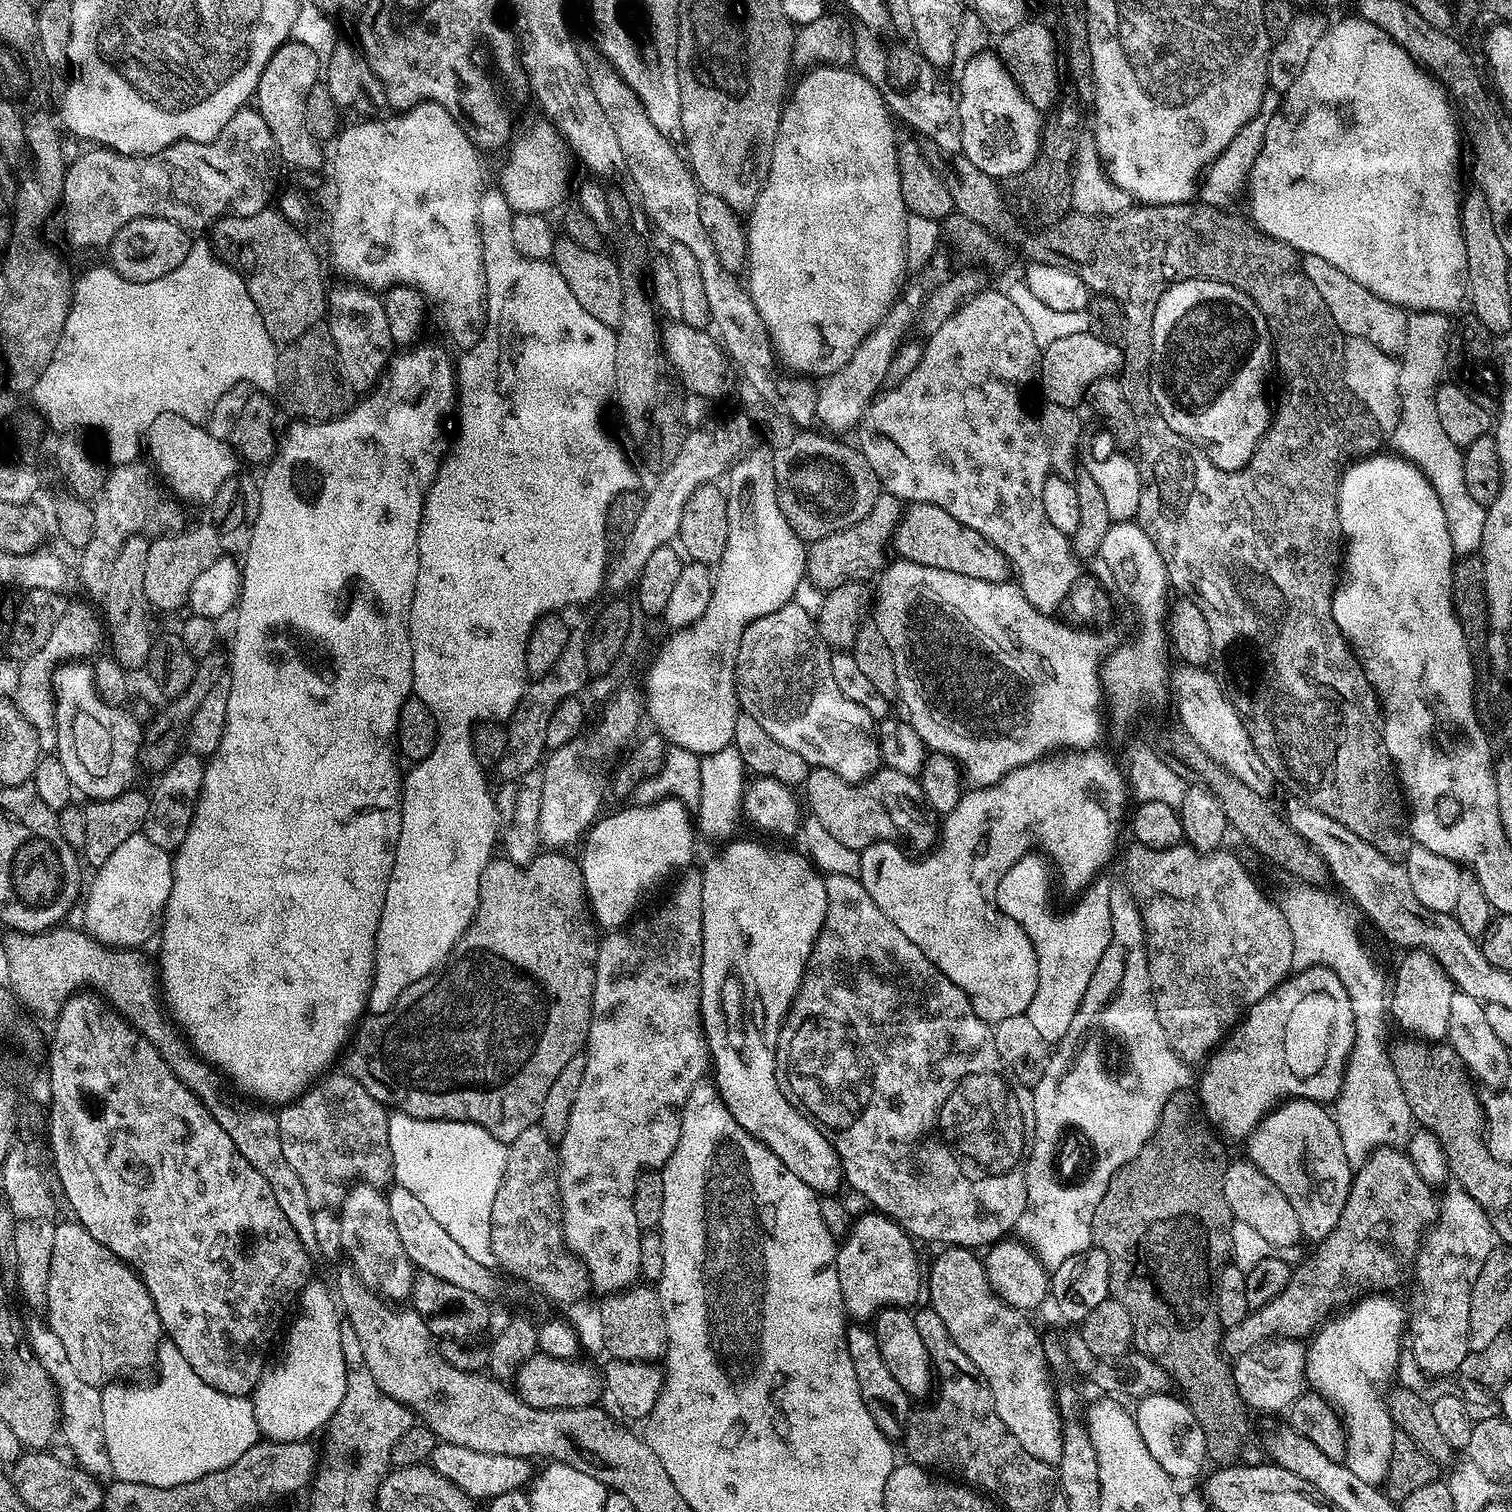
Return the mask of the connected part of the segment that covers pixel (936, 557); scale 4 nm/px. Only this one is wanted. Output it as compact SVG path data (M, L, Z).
M912 504L901 515L890 544L896 547L895 555L922 566L934 566L938 570L950 570L950 574L966 574L966 578L978 578L988 582L1004 582L1009 579L1008 559L1000 553L978 530L970 530L958 518L950 518L946 510L933 504Z

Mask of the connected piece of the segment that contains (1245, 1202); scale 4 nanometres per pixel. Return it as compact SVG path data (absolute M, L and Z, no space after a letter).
M1251 1159L1236 1160L1233 1164L1231 1161L1225 1167L1224 1193L1233 1217L1246 1222L1246 1226L1251 1226L1257 1234L1262 1234L1273 1249L1292 1248L1301 1243L1300 1223L1298 1214L1294 1214L1294 1206L1290 1206L1286 1194L1282 1194L1282 1190L1278 1190L1278 1186L1274 1186L1274 1182L1270 1182L1270 1178L1256 1168Z

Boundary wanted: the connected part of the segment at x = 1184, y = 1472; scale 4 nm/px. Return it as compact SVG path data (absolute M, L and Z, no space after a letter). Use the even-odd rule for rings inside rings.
M1172 1394L1147 1396L1135 1405L1134 1415L1138 1434L1142 1434L1146 1450L1150 1452L1154 1462L1158 1462L1162 1470L1166 1470L1168 1476L1179 1478L1179 1476L1201 1475L1200 1467L1206 1464L1204 1431L1202 1426L1198 1426L1194 1414L1183 1399L1175 1400Z

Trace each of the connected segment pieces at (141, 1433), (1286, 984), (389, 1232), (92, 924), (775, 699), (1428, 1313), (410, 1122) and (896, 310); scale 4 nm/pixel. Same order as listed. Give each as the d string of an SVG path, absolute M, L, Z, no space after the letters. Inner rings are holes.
M170 1342L159 1345L158 1364L159 1360L160 1377L149 1388L112 1382L101 1391L102 1430L115 1479L154 1487L179 1486L230 1466L261 1439L249 1397L227 1396L202 1382L190 1362L182 1358L178 1346Z
M1325 967L1293 971L1273 992L1266 994L1266 998L1249 1008L1218 1050L1207 1057L1198 1087L1200 1107L1204 1109L1209 1125L1221 1137L1229 1136L1232 1140L1251 1137L1261 1120L1281 1102L1315 1100L1318 1104L1327 1105L1335 1101L1342 1090L1348 1058L1357 1044L1350 998L1338 974Z
M356 1182L345 1191L342 1203L344 1205L338 1208L342 1249L352 1255L351 1265L361 1280L369 1286L375 1286L389 1301L400 1302L403 1296L404 1299L411 1297L414 1267L391 1222L387 1195L375 1184Z
M137 834L126 838L114 854L99 861L96 877L88 888L83 927L101 942L137 940L144 944L157 935L164 907L172 889L172 861L169 849L154 846L150 838Z
M790 602L744 627L736 645L734 683L739 711L755 718L770 738L778 738L782 746L802 754L812 768L834 770L838 778L855 782L881 767L875 737L871 731L864 732L864 708L858 706L858 702L850 702L850 698L838 690L838 682L834 682L832 652L820 637L814 616L802 606Z
M1459 1186L1453 1187L1453 1192L1448 1192L1438 1204L1438 1215L1435 1224L1432 1225L1430 1231L1427 1233L1426 1239L1421 1243L1420 1251L1416 1254L1416 1262L1414 1265L1414 1277L1416 1276L1416 1301L1412 1304L1412 1312L1410 1308L1410 1319L1407 1321L1406 1328L1410 1333L1412 1332L1412 1360L1425 1372L1428 1376L1448 1376L1451 1377L1458 1367L1462 1364L1462 1360L1468 1356L1468 1331L1470 1330L1470 1298L1475 1289L1475 1282L1478 1274L1482 1274L1482 1266L1486 1266L1488 1260L1493 1259L1494 1252L1492 1247L1498 1244L1498 1237L1496 1231L1492 1228L1490 1218L1486 1214L1486 1210L1480 1208L1478 1202L1474 1202L1474 1198L1470 1198L1470 1194L1463 1191Z
M399 1110L393 1111L388 1118L388 1145L392 1151L392 1176L395 1183L406 1190L410 1190L419 1201L426 1206L427 1212L431 1217L446 1228L447 1234L462 1246L462 1250L473 1260L477 1260L480 1264L487 1265L492 1260L492 1207L494 1206L494 1198L498 1194L498 1188L502 1186L502 1178L506 1174L506 1162L508 1161L508 1149L499 1140L494 1138L494 1134L490 1134L482 1126L471 1124L470 1122L462 1122L461 1120L419 1120L413 1116L407 1116Z
M899 301L889 309L887 315L880 320L874 328L859 344L854 354L850 354L850 362L842 366L842 370L833 372L819 385L818 406L815 419L825 424L827 431L832 434L844 434L857 427L870 405L877 399L878 393L884 388L886 372L890 362L899 347L901 341L907 337L908 326L914 320L911 308ZM872 400L872 401L871 401ZM870 403L870 404L868 404Z

